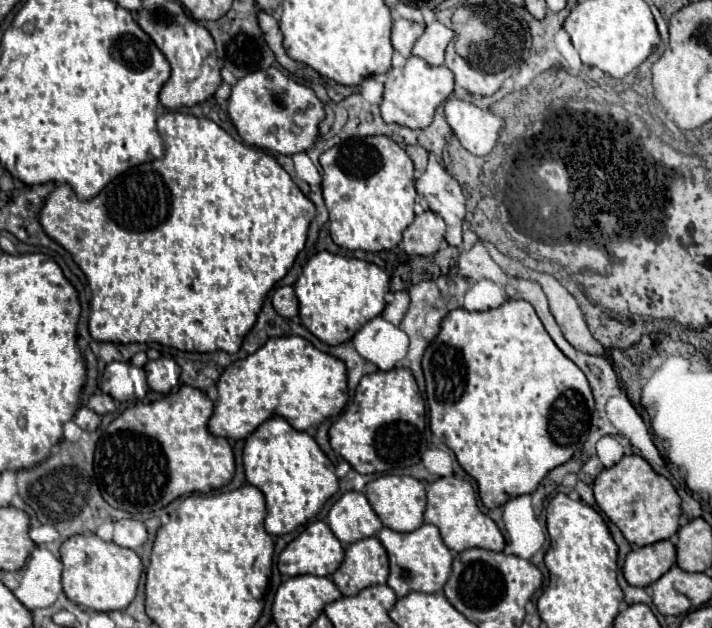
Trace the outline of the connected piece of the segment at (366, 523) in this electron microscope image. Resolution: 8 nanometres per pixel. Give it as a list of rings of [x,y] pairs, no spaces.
[[[346,492],[330,508],[328,526],[342,544],[352,544],[380,532],[382,522],[362,492]]]

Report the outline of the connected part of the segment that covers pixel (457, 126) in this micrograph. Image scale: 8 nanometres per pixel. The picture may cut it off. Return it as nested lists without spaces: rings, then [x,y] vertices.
[[[452,98],[444,106],[446,122],[460,140],[460,144],[474,156],[486,156],[504,126],[504,120],[494,116],[490,110],[482,110],[472,102]]]

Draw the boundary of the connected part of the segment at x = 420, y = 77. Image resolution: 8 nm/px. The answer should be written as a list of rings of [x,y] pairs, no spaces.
[[[410,56],[404,68],[392,68],[386,74],[380,112],[386,122],[408,126],[408,128],[426,128],[432,122],[434,110],[452,92],[454,92],[454,76],[446,66],[430,66],[418,56]]]

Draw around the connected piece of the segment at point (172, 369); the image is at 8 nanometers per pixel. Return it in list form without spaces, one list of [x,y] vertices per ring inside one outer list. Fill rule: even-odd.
[[[158,358],[158,360],[150,360],[146,366],[146,376],[148,376],[149,389],[160,394],[168,394],[172,392],[180,382],[180,366],[170,360],[170,358]]]

